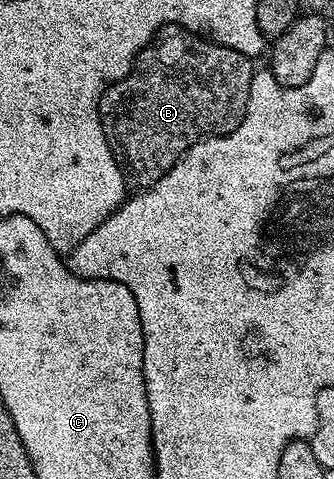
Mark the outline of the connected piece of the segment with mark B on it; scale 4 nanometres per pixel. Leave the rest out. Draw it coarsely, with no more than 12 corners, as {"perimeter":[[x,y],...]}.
{"perimeter":[[163,28],[100,119],[115,162],[155,185],[240,127],[255,62]]}

